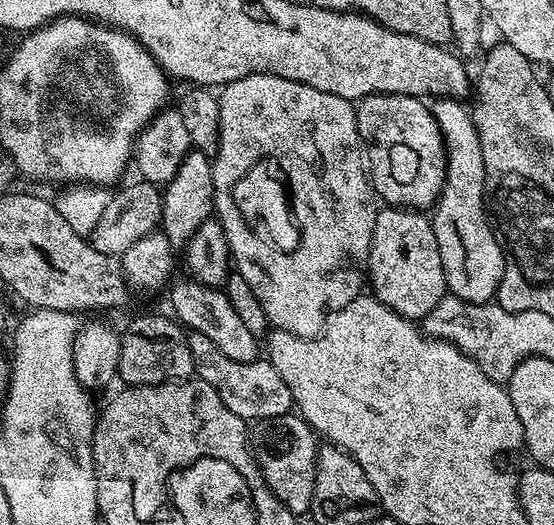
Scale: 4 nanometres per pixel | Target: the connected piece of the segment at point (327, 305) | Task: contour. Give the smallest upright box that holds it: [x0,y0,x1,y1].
[212,74,380,336]

